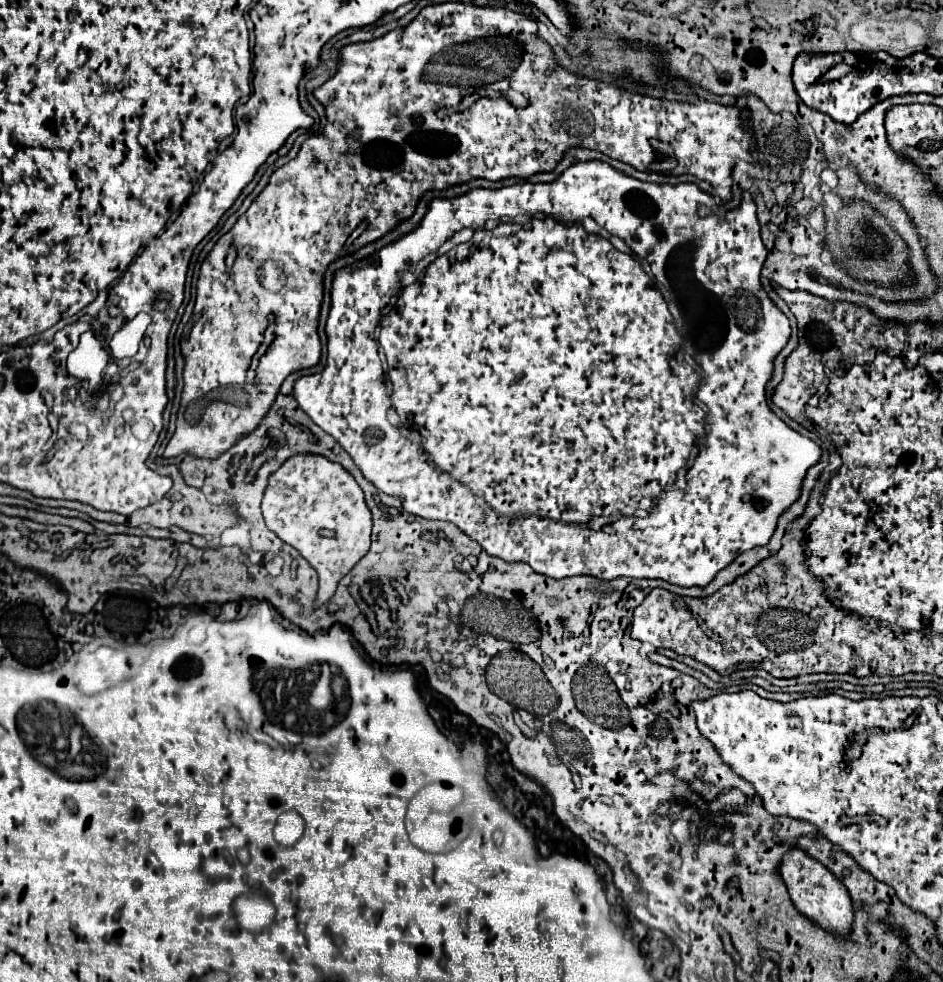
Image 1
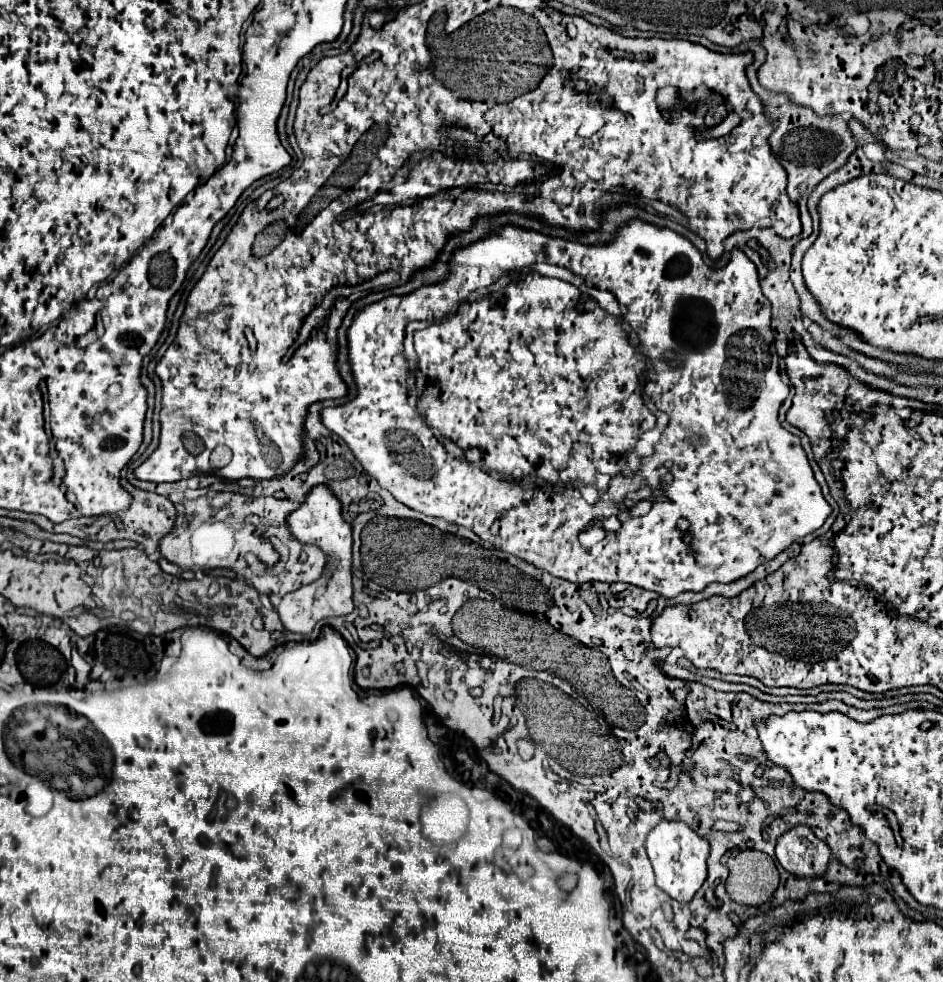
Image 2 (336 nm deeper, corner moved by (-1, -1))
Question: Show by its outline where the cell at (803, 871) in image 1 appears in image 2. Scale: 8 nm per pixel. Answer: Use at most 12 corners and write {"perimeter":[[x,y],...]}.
{"perimeter":[[796,825],[776,843],[778,863],[796,877],[820,877],[830,847]]}

